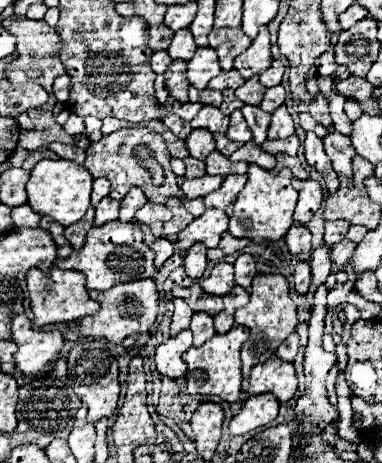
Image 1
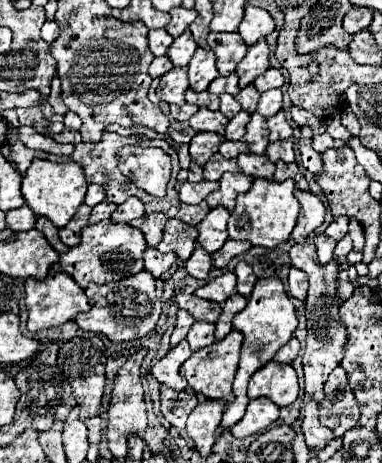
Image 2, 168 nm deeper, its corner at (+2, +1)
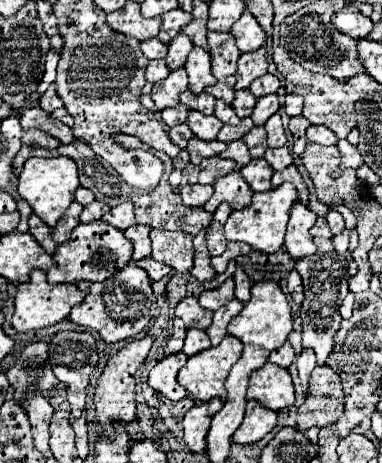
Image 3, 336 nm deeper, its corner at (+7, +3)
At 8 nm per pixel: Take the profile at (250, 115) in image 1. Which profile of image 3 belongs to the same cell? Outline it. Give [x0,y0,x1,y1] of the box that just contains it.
[243,126,267,158]

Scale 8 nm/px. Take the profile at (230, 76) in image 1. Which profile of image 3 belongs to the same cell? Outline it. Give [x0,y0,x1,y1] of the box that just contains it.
[207,82,235,104]

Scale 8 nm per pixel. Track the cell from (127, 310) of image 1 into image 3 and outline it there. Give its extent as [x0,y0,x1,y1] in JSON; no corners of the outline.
[69,264,157,344]

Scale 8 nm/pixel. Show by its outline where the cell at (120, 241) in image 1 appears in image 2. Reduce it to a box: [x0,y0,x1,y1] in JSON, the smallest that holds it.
[56,220,146,288]

